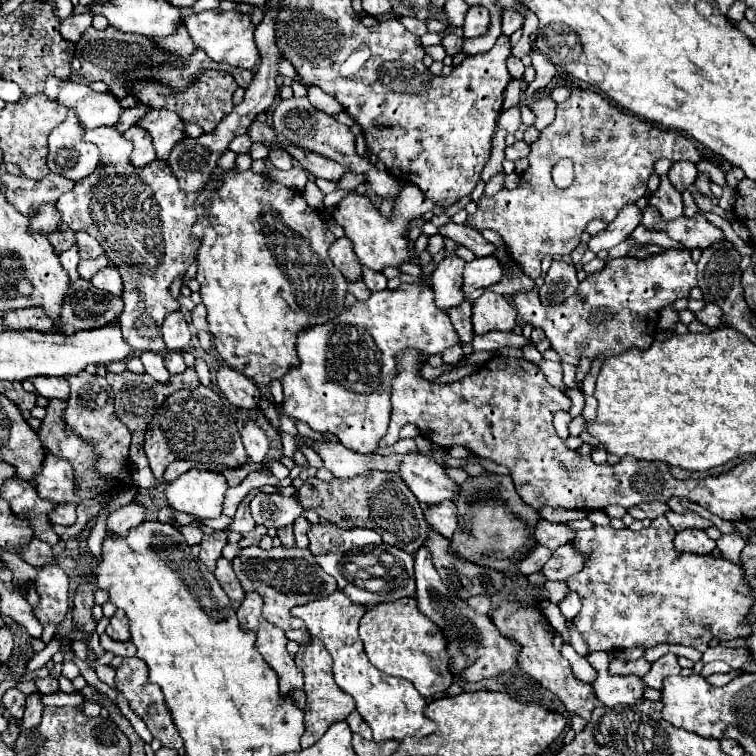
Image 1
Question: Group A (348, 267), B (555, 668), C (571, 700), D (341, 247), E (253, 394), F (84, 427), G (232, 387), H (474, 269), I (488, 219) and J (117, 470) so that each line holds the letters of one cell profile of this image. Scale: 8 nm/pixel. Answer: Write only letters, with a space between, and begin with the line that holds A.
A D
B C
E G
F J
H
I

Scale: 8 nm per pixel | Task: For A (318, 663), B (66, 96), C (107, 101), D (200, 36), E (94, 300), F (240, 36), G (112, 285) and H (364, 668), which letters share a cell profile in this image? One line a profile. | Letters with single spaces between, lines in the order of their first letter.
A
B C
D F
E
G
H

